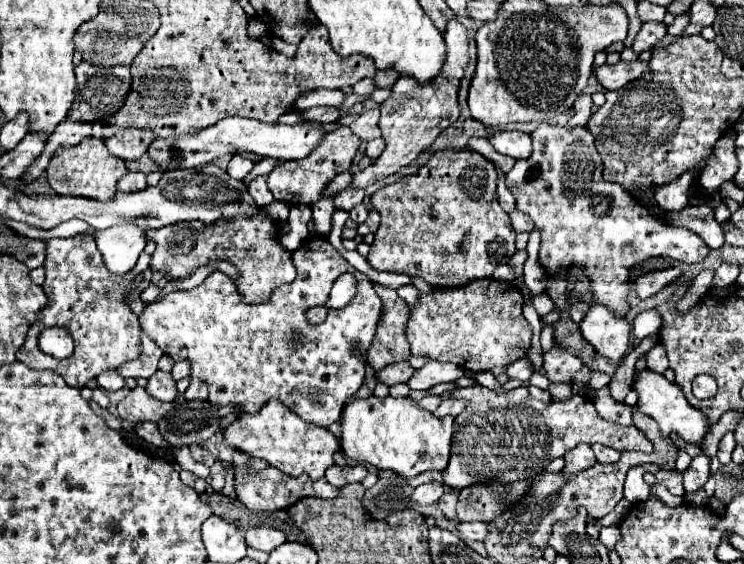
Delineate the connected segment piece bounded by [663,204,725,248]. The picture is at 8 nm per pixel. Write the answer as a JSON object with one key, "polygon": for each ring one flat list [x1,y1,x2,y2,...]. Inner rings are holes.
{"polygon":[[707,204,685,206,679,212,665,212,663,218,673,226,683,226,703,236,709,248,721,248,725,242,725,232,721,224,713,218,713,208,709,208]]}

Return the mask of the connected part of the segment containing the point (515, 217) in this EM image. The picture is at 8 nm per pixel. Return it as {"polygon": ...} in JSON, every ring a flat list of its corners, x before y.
{"polygon":[[511,210,511,222,515,232,531,232,533,230,533,222,531,218,527,218,527,214,521,214,519,210]]}

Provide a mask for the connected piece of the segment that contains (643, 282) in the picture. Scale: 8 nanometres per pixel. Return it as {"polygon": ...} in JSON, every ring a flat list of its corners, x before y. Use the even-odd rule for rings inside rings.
{"polygon":[[667,268,667,270,655,270,639,276,635,280,635,290,639,298,649,298,655,292,659,292,665,284,675,282,681,276,681,268]]}

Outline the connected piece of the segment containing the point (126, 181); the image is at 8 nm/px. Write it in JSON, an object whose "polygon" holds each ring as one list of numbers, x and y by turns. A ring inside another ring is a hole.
{"polygon":[[127,172,117,184,119,192,139,192,145,188,147,188,147,180,143,172]]}

